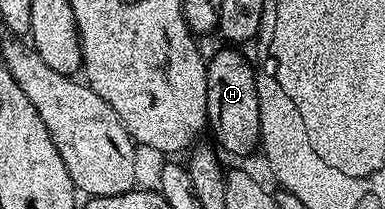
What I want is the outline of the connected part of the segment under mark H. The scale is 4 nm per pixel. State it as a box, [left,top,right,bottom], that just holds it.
[205,45,261,156]

